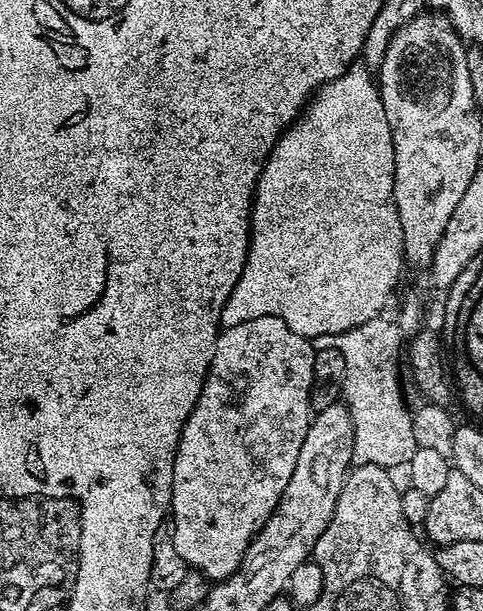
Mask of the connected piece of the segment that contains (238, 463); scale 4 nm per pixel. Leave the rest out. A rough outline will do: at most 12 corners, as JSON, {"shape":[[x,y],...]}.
{"shape":[[218,335],[174,457],[176,552],[240,569],[312,421],[311,339]]}

